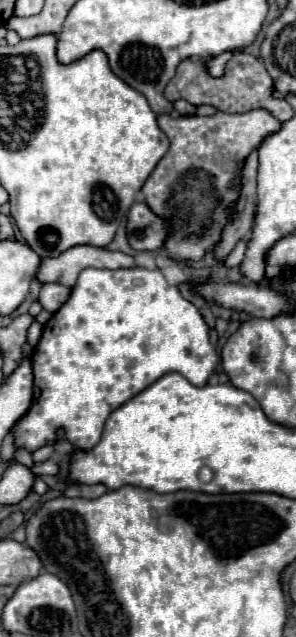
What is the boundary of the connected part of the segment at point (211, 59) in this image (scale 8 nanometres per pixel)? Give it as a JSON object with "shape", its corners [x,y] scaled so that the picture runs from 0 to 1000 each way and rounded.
{"shape":[[[770,78],[770,82],[750,82],[750,85],[730,85],[730,88],[703,88],[696,94],[689,94],[689,104],[696,104],[696,110],[703,110],[703,116],[709,119],[723,119],[723,122],[743,122],[750,116],[757,116],[757,107],[764,107],[764,97],[784,91],[784,78]]]}

